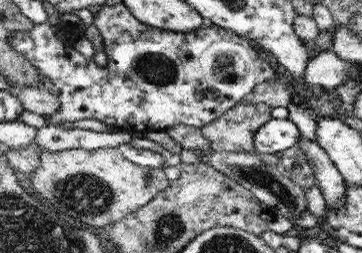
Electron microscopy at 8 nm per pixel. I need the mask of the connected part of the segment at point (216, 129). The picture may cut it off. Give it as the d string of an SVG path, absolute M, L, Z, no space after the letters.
M245 103L233 106L221 117L201 126L204 138L207 138L214 146L214 151L252 152L256 151L253 143L254 133L271 118L271 108L264 104L247 105Z

